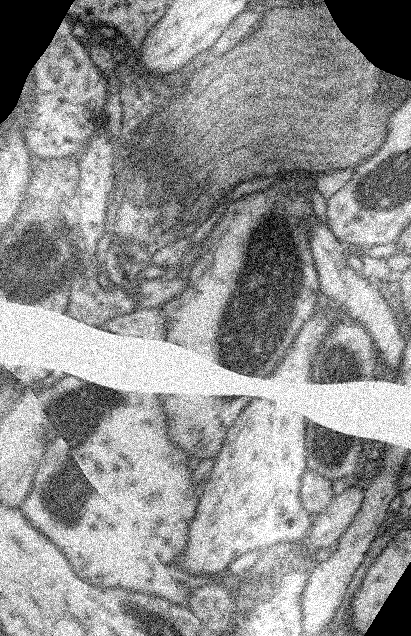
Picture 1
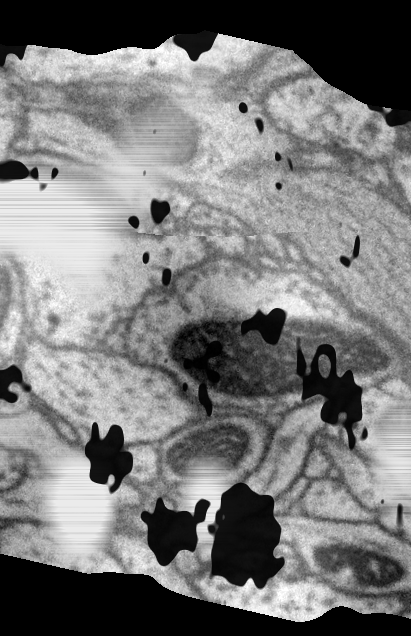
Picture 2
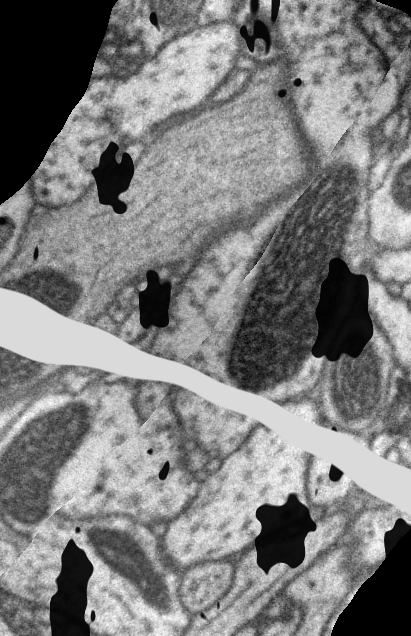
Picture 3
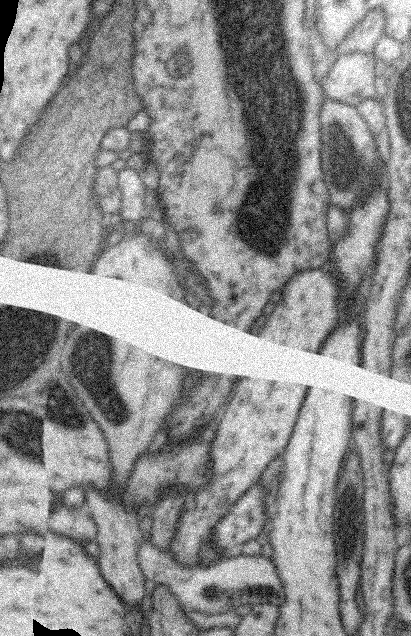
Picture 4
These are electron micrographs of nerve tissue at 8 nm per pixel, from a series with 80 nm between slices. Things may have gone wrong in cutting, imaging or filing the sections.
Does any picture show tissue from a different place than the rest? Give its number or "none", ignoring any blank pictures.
none

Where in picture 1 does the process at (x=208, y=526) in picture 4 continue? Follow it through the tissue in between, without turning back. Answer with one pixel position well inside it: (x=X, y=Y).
(x=251, y=493)

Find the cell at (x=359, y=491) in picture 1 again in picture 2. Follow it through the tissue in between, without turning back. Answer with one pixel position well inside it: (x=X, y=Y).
(x=33, y=431)

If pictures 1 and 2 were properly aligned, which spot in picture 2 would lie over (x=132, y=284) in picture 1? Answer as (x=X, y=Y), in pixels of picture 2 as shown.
(x=198, y=230)

